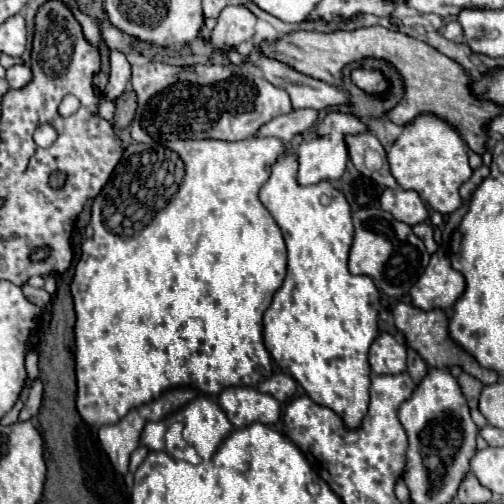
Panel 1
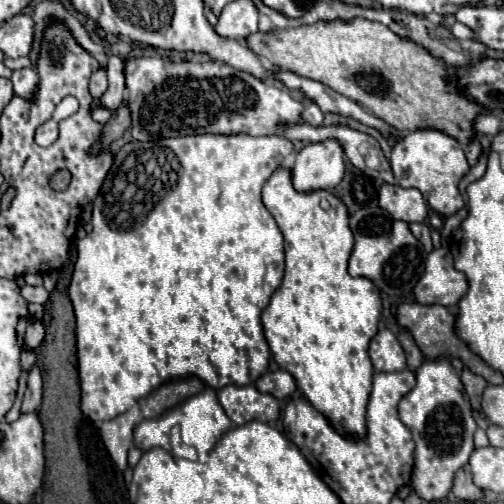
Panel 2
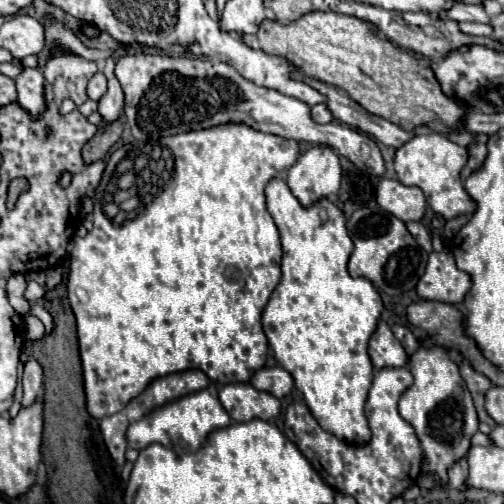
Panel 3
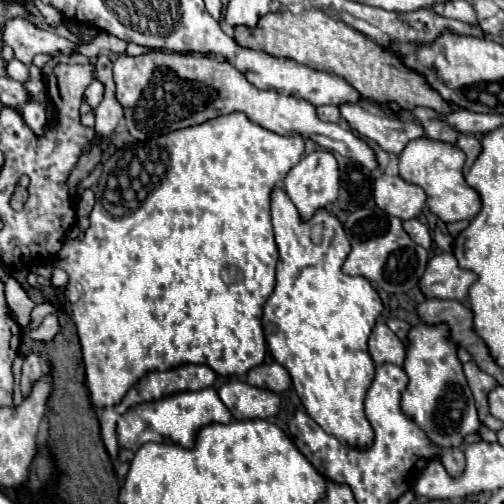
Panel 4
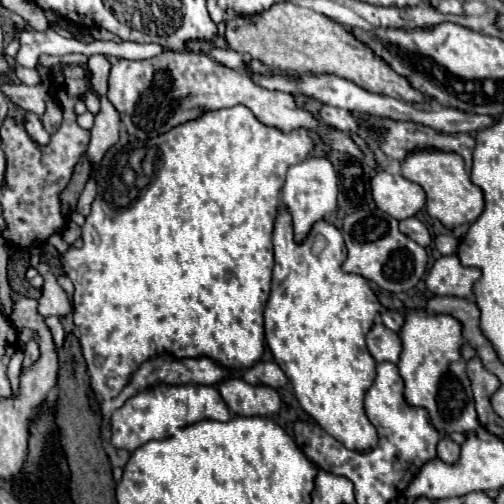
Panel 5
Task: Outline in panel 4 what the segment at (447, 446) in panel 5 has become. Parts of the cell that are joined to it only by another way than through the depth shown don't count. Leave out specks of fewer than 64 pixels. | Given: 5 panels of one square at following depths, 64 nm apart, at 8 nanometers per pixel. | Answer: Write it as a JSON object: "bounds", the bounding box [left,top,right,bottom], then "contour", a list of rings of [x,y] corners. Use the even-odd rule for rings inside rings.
{"bounds":[440,448,464,476],"contour":[[[442,448],[440,462],[444,464],[444,468],[452,476],[460,476],[460,472],[464,470],[464,452],[462,452],[462,448]]]}

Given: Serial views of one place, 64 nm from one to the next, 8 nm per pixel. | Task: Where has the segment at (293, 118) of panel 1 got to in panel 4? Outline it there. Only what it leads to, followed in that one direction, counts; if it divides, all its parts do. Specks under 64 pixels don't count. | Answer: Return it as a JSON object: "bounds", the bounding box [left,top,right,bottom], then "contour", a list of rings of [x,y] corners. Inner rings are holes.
{"bounds":[316,106,346,124],"contour":[[[318,106],[316,114],[320,116],[320,120],[324,122],[336,122],[336,124],[346,124],[346,120],[340,114],[338,106]]]}

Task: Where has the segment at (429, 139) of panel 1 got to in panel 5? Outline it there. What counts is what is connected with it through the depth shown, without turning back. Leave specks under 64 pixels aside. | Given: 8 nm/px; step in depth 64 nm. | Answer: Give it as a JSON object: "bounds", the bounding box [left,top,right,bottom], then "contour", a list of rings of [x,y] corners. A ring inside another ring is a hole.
{"bounds":[402,150,484,230],"contour":[[[418,150],[402,162],[402,176],[424,188],[426,212],[432,218],[440,220],[450,230],[460,224],[472,224],[484,210],[484,194],[476,184],[472,184],[460,154],[438,152],[438,150]]]}

